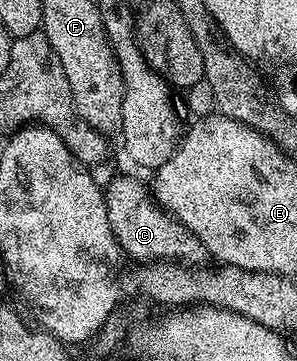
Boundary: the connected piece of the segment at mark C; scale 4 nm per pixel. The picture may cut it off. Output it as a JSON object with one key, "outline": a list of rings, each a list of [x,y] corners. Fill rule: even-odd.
{"outline":[[[115,180],[105,188],[109,224],[119,249],[129,261],[155,266],[166,262],[171,266],[195,266],[203,252],[203,243],[184,227],[156,206],[152,193],[139,180]]]}

